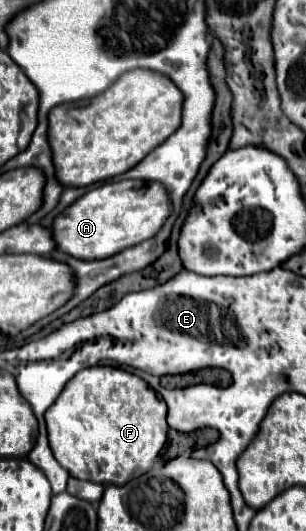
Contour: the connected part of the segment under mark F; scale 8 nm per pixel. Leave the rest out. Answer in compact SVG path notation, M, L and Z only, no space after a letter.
M94 366L76 374L64 388L64 394L56 400L56 406L46 412L46 426L50 448L72 478L116 486L148 472L154 466L154 460L164 448L168 436L166 402L142 378L112 366Z

